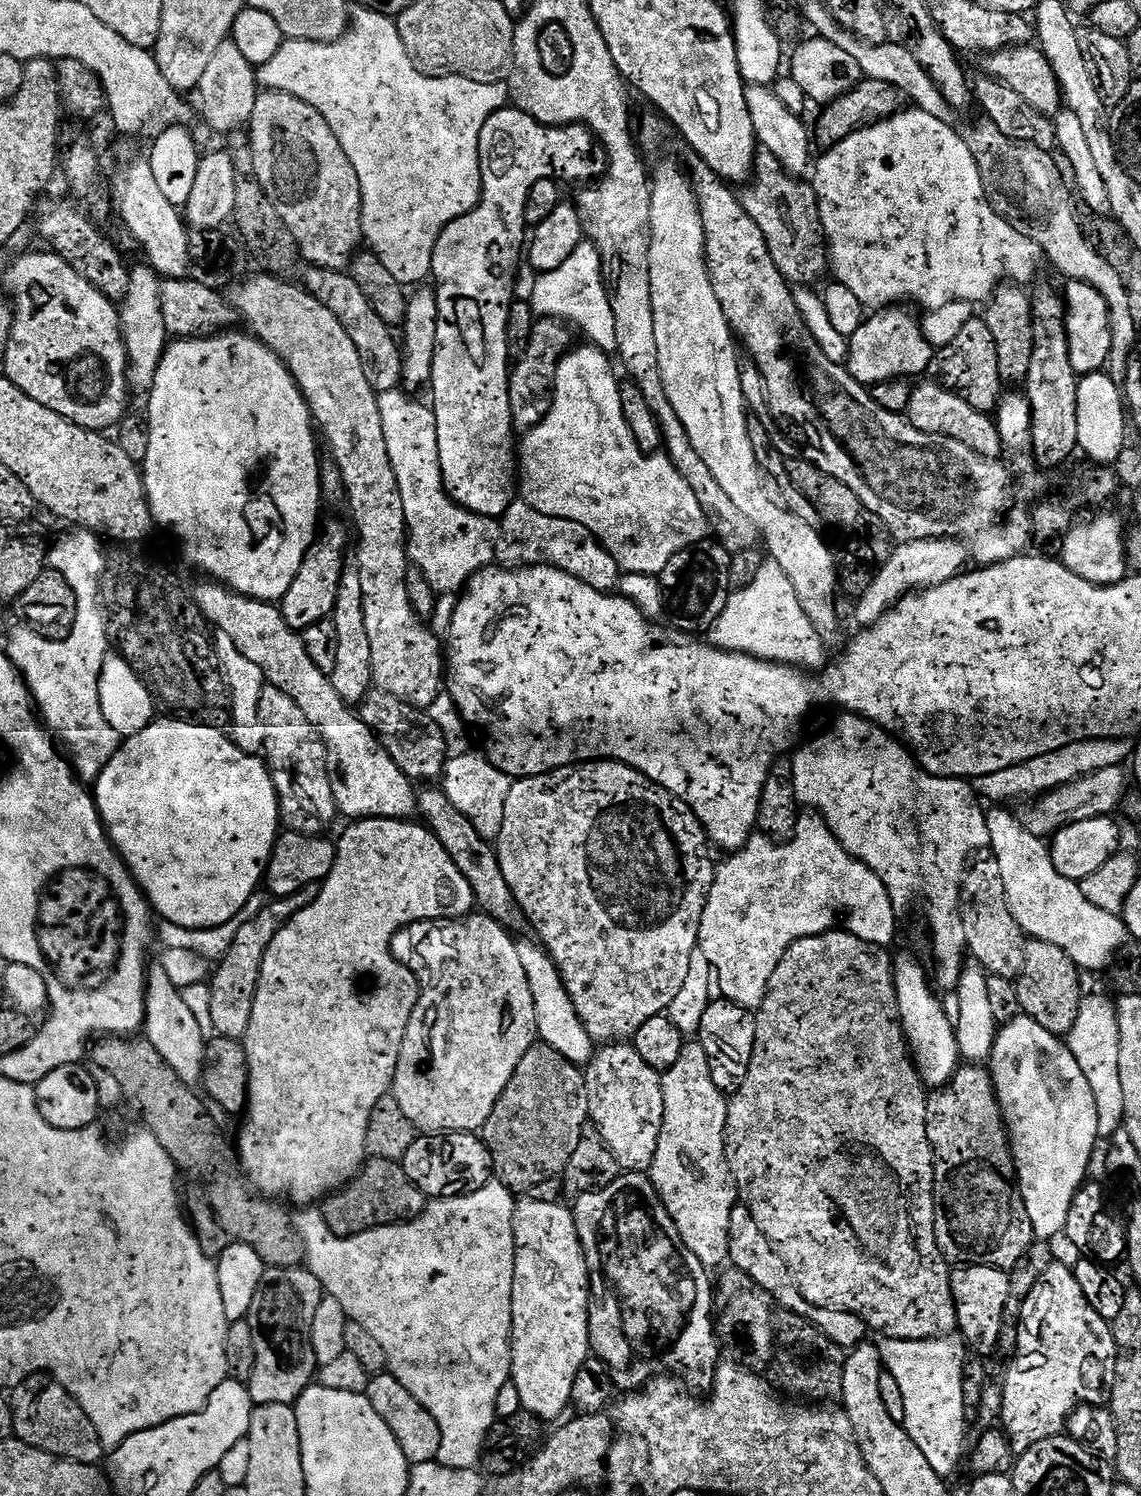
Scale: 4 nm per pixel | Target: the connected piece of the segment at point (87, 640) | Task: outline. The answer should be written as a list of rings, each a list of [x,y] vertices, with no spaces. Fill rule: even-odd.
[[[85,528],[68,531],[72,532],[49,547],[47,567],[63,574],[76,595],[76,611],[72,616],[75,622],[70,632],[63,640],[52,640],[38,633],[41,631],[35,627],[21,624],[11,632],[6,651],[27,682],[45,727],[55,735],[60,734],[61,745],[68,748],[77,777],[83,783],[92,784],[122,743],[122,737],[105,718],[100,683],[102,666],[110,652],[107,640],[110,630],[106,614],[104,618],[102,612],[106,559],[103,541],[97,533]]]

